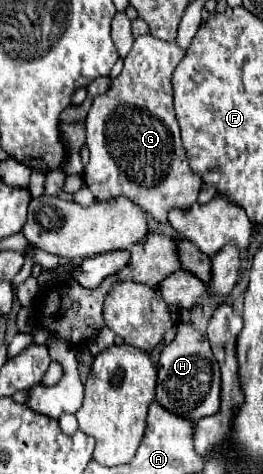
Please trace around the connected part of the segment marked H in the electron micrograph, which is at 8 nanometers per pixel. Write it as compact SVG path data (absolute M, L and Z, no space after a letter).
M178 325L176 329L178 329L176 339L168 343L160 353L156 403L182 419L196 423L220 411L222 399L220 367L212 355L208 339L198 329L194 329L192 325Z

